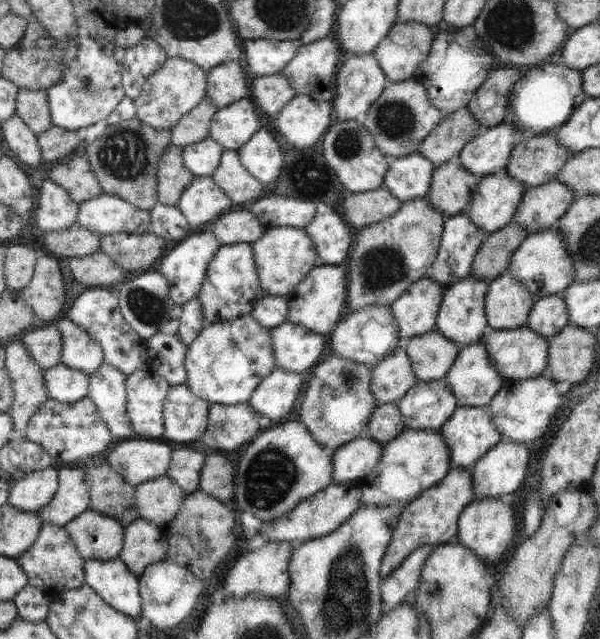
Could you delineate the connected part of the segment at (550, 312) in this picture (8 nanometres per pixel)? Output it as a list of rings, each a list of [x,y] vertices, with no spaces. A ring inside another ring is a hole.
[[[557,295],[539,298],[532,305],[527,321],[528,329],[549,339],[568,325],[565,303]]]

